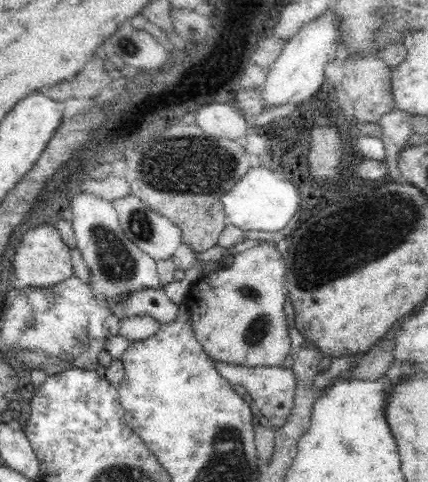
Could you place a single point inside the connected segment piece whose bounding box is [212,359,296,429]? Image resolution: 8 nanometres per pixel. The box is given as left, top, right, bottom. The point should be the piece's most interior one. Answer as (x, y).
(271, 388)

